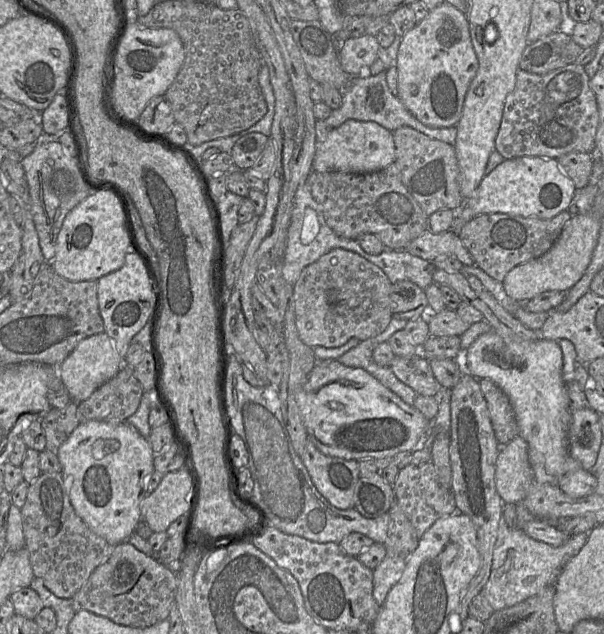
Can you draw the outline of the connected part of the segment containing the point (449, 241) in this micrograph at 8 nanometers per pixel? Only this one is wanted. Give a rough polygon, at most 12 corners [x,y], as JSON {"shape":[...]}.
{"shape":[[428,228],[405,250],[430,262],[441,255],[475,265],[470,252],[451,230]]}

